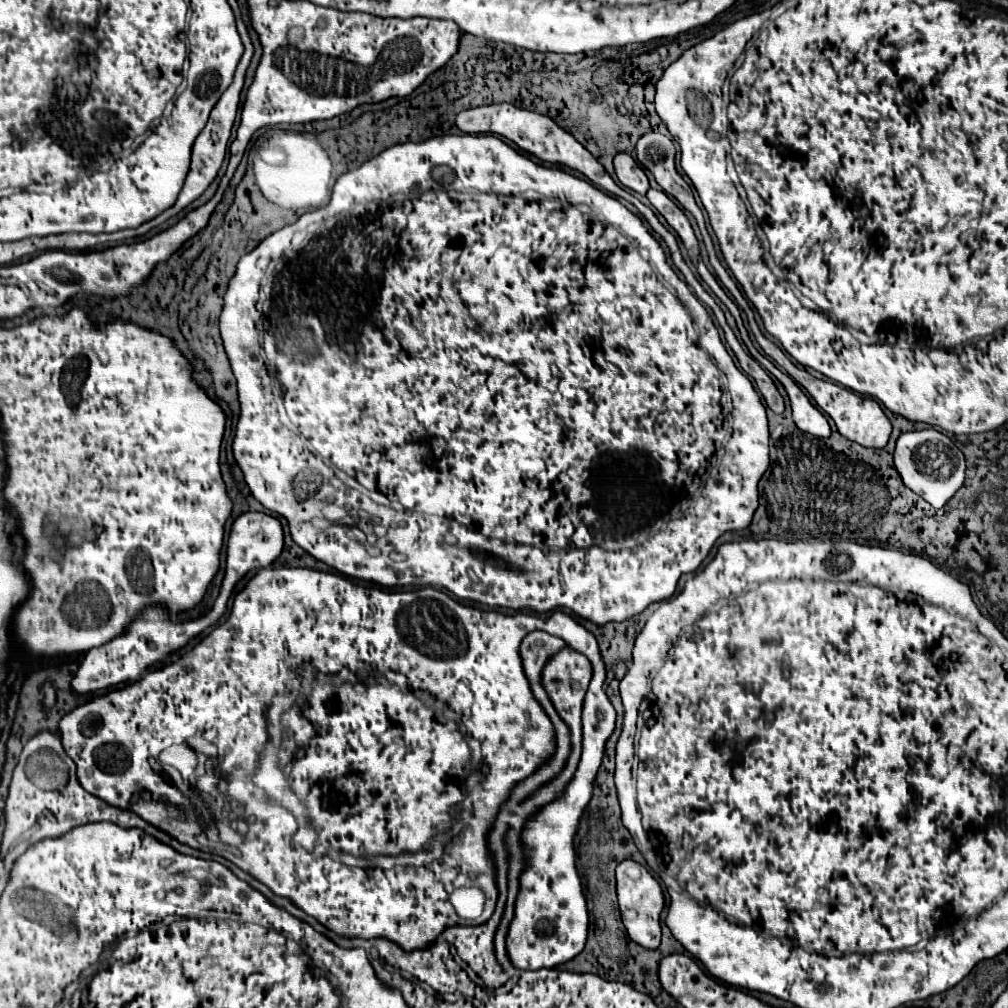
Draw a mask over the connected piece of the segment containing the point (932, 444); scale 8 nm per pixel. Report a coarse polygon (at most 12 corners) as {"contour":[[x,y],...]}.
{"contour":[[937,429],[903,433],[905,487],[941,509],[963,487],[963,453]]}

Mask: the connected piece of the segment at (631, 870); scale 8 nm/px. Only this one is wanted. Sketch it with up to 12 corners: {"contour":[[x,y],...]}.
{"contour":[[635,861],[617,865],[617,905],[631,941],[661,943],[661,885]]}

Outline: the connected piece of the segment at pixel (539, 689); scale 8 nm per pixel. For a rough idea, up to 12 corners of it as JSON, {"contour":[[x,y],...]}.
{"contour":[[539,630],[521,643],[525,675],[545,709],[551,701],[541,685],[543,659],[567,643]]}

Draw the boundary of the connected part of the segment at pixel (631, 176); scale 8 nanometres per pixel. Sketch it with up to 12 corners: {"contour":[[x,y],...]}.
{"contour":[[629,153],[615,155],[615,175],[631,191],[645,195],[649,181]]}

